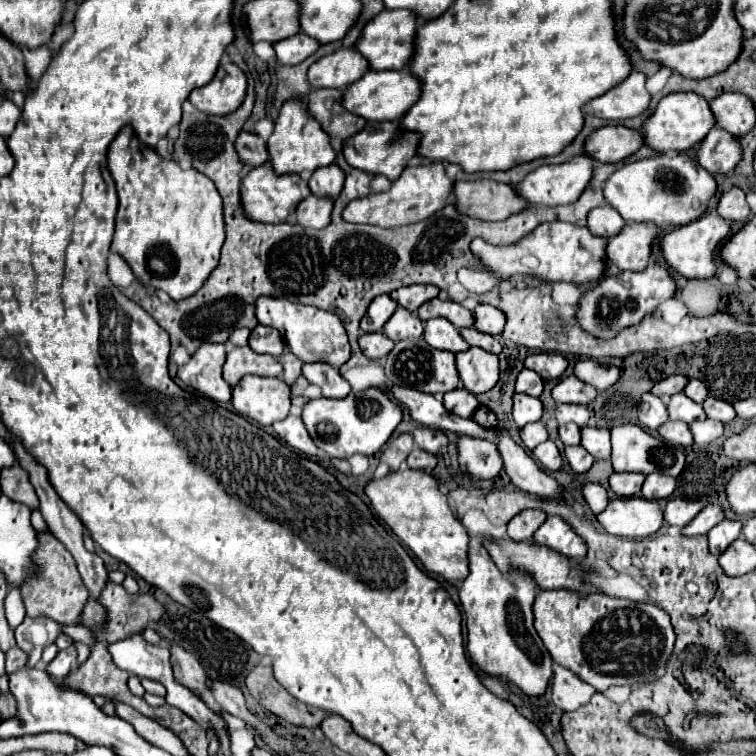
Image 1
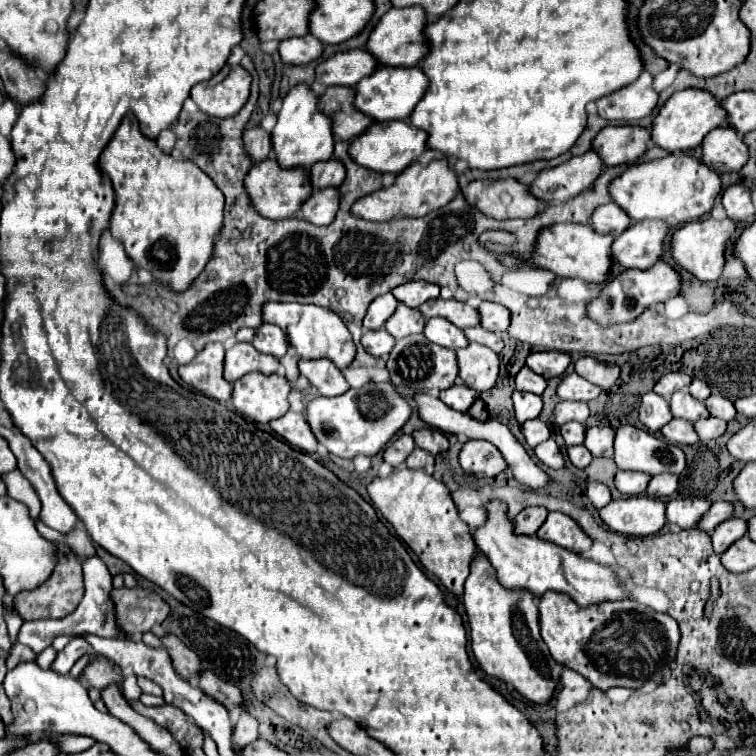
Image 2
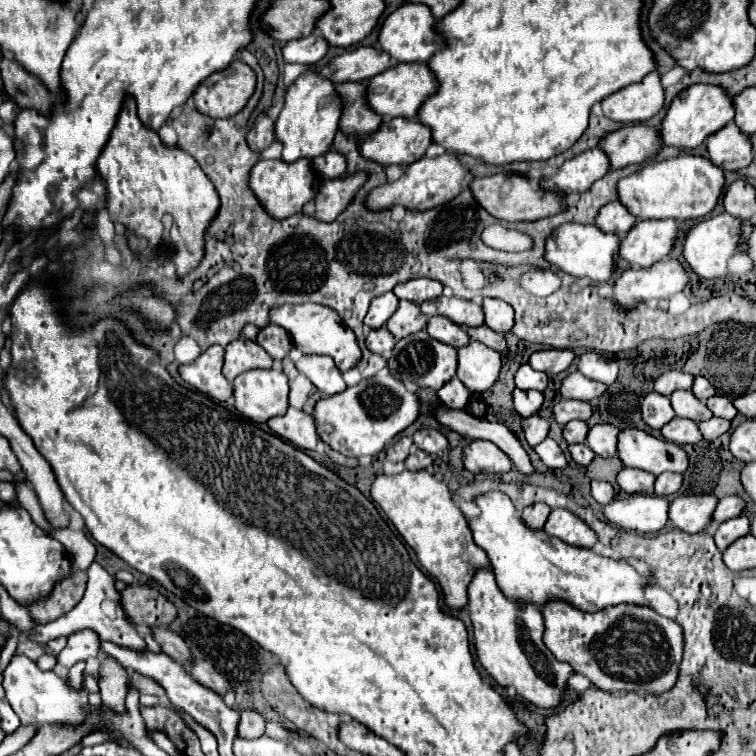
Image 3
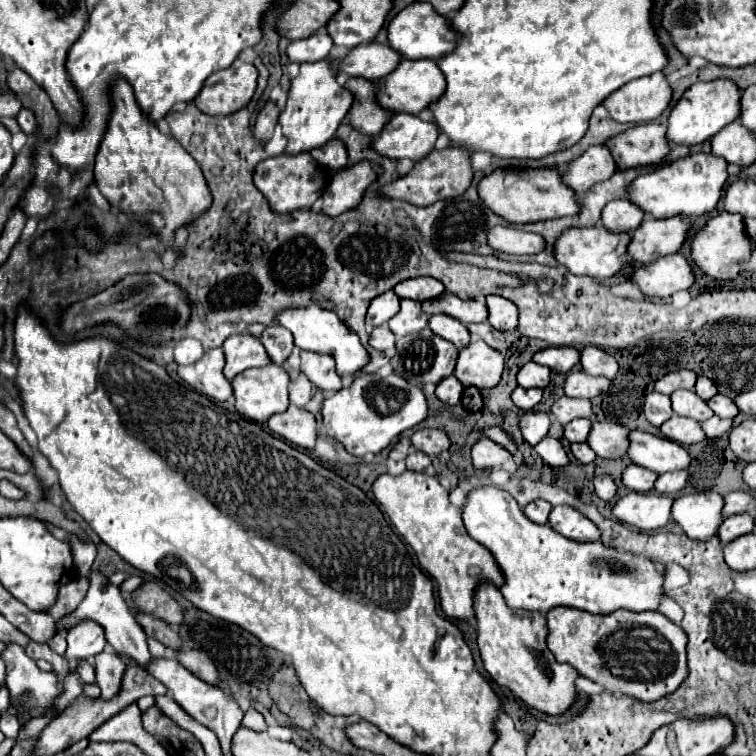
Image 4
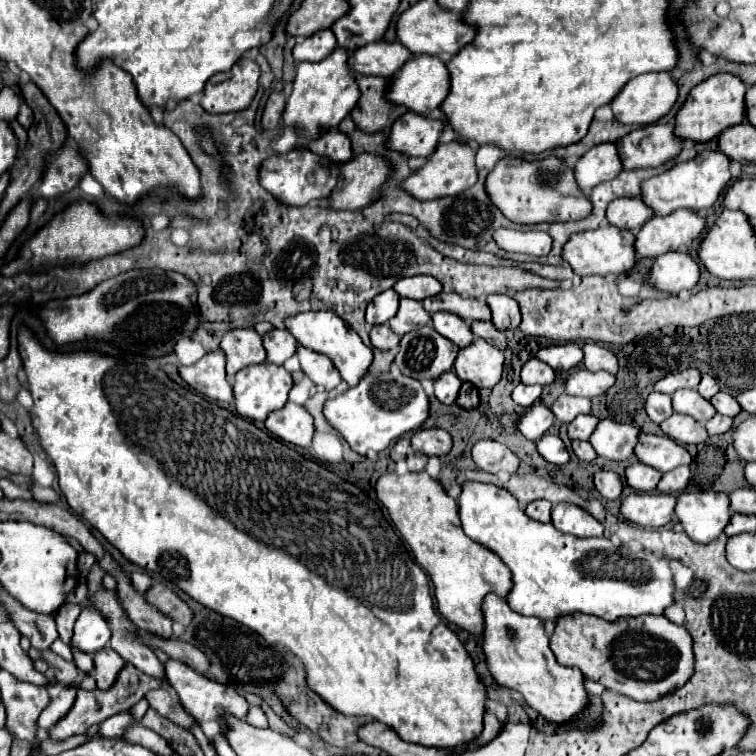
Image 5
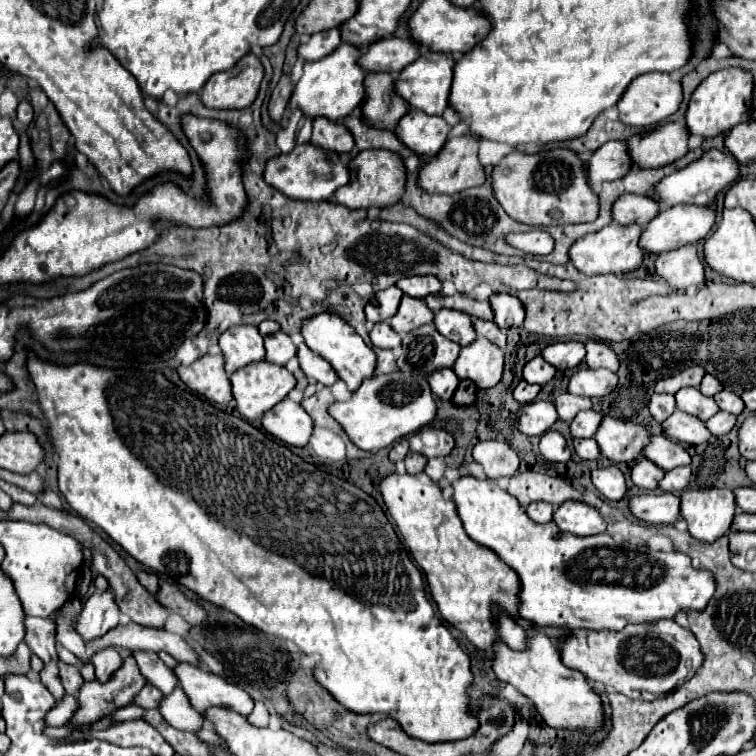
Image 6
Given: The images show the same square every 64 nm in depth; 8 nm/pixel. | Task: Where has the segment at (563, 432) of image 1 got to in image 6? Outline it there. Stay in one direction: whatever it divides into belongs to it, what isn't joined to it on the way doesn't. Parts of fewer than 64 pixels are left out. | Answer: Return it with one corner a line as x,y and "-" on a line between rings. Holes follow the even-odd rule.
586,410
586,412
576,414
576,418
570,424
572,438
592,438
598,430
600,420
602,420
602,414
594,412
594,410

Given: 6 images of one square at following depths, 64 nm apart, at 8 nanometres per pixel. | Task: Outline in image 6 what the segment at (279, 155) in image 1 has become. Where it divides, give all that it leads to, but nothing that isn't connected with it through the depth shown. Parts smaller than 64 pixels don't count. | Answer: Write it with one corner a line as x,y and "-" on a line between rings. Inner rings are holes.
344,42
326,58
316,60
316,62
306,62
304,74
294,86
294,94
290,98
290,104
298,106
310,118
326,116
330,120
342,120
356,106
362,104
364,94
366,94
364,78
368,72
360,66
360,62
358,62
360,56
362,56
360,48

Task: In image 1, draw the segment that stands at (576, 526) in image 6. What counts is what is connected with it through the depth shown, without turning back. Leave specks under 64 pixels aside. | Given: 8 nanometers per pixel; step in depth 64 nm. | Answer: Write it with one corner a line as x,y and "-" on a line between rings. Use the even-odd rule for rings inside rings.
548,516
546,522
534,534
536,544
544,544
568,558
584,558
586,556
586,542
572,530
572,526
560,516

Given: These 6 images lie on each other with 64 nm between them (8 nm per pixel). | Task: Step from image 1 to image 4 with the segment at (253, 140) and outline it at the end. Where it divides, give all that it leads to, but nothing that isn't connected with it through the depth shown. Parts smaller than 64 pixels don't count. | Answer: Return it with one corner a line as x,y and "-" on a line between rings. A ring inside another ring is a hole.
268,100
266,106
260,110
260,114
256,118
254,136
256,138
262,138
262,140
270,140
272,138
272,132
274,132
274,126
278,124
278,116
280,116
280,110
278,110
276,102
274,100

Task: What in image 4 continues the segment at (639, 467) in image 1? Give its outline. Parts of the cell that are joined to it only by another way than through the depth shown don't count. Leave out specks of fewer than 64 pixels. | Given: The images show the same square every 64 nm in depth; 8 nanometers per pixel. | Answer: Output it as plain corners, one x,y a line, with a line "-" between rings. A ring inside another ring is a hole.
640,430
632,432
628,458
634,464
640,464
656,474
682,470
682,468
688,468
690,464
690,456
684,446
668,438
660,438
648,432
640,432

